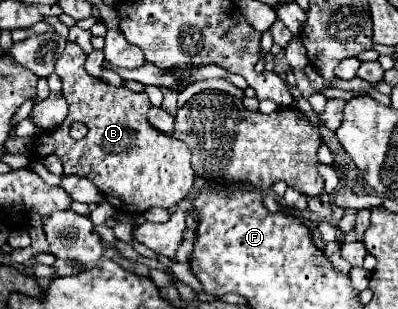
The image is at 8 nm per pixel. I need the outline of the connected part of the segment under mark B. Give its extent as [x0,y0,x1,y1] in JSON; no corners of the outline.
[31,43,193,215]

